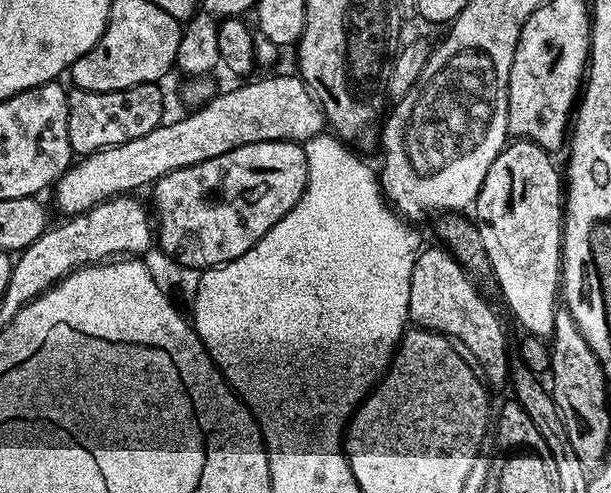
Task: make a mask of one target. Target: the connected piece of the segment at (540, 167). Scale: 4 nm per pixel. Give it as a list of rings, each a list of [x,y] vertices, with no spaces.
[[[512,139],[497,154],[493,166],[489,166],[489,174],[485,174],[485,182],[479,188],[479,193],[473,205],[473,223],[480,232],[481,244],[485,248],[485,254],[492,264],[493,284],[499,287],[499,292],[503,295],[503,300],[507,303],[507,308],[511,311],[511,316],[524,329],[522,330],[528,336],[538,336],[540,338],[549,338],[555,333],[555,313],[557,311],[557,301],[561,296],[561,273],[563,270],[563,201],[565,199],[565,184],[561,179],[561,172],[555,169],[555,164],[551,161],[552,153],[543,148],[540,144],[535,144],[531,140]]]

